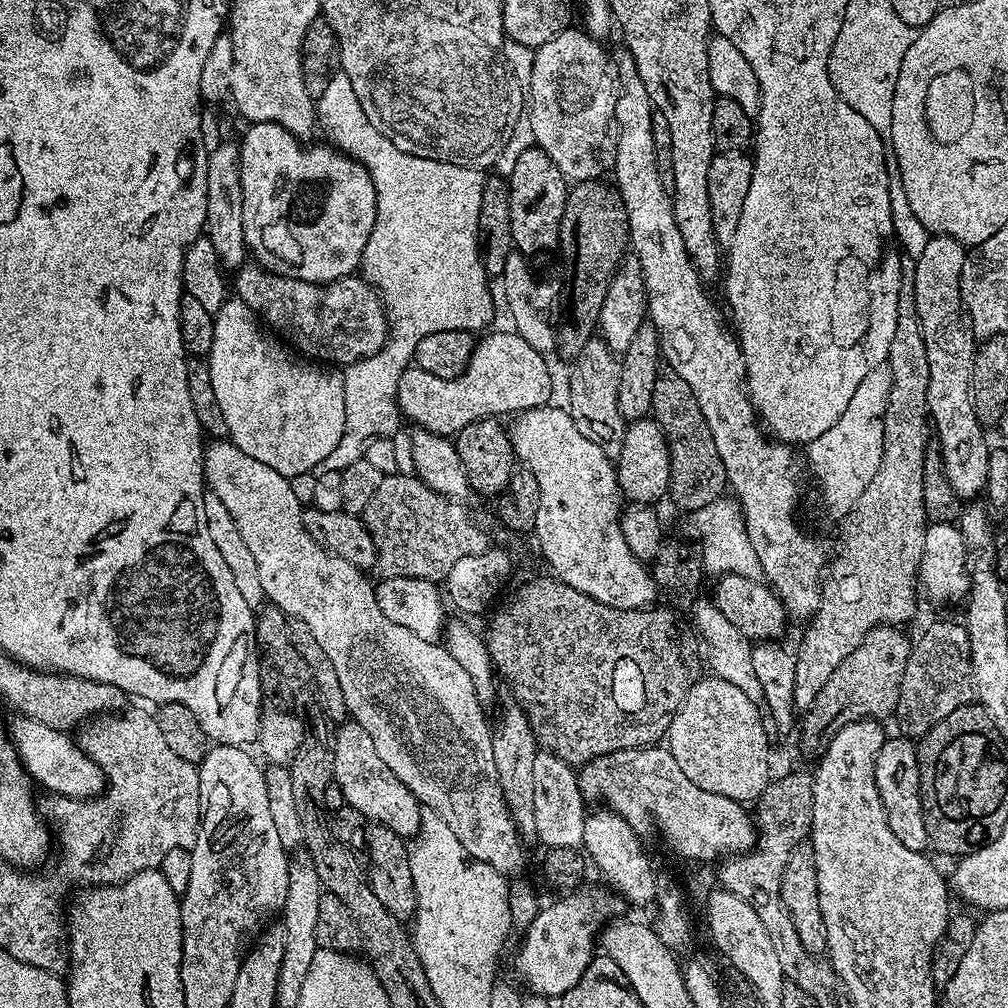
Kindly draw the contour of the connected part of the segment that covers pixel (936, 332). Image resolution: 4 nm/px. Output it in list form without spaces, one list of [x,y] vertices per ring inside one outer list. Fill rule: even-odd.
[[[929,235],[926,251],[915,260],[914,302],[918,306],[918,318],[922,326],[922,342],[926,342],[926,362],[930,364],[930,386],[928,387],[928,414],[934,436],[940,439],[939,459],[944,461],[944,473],[948,485],[956,491],[961,501],[972,502],[985,491],[987,482],[987,460],[990,443],[984,435],[985,429],[978,422],[972,405],[972,371],[978,347],[978,338],[972,333],[972,320],[962,302],[960,279],[966,259],[965,245],[959,244],[953,236]]]

